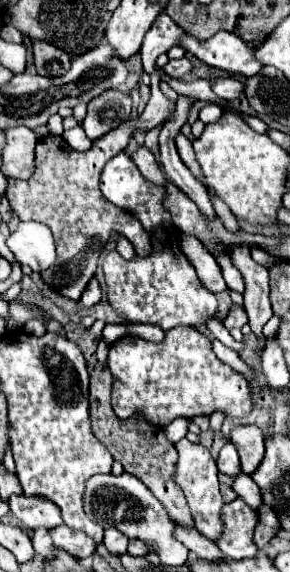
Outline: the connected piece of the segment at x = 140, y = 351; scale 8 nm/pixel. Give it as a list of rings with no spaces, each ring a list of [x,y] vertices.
[[[190,326],[168,330],[162,342],[150,342],[140,336],[122,336],[114,344],[110,344],[108,370],[114,378],[112,408],[120,419],[142,414],[146,422],[154,426],[165,427],[176,418],[192,420],[196,416],[210,416],[212,412],[222,412],[224,416],[232,420],[244,420],[252,414],[256,406],[256,398],[246,378],[240,372],[232,370],[228,364],[224,364],[222,360],[218,360],[212,350],[212,340]]]

